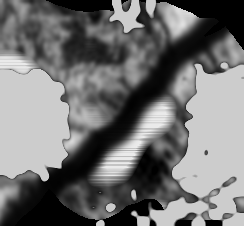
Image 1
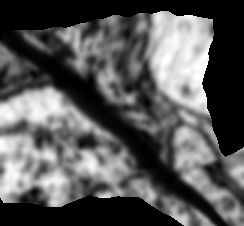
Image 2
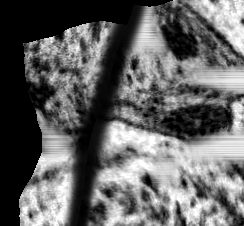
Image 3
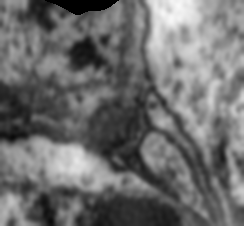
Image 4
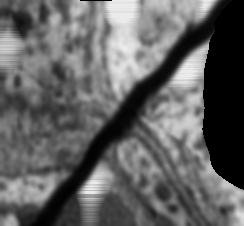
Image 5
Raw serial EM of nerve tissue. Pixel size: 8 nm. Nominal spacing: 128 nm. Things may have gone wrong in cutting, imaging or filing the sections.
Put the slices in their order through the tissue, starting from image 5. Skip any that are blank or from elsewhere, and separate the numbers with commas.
5, 4, 1, 2, 3

